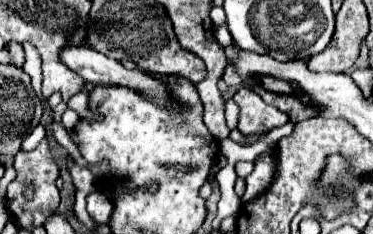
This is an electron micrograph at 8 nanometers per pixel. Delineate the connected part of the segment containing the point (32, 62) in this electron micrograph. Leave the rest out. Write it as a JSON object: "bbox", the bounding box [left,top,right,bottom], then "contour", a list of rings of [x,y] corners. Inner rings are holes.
{"bbox":[24,42,48,104],"contour":[[[24,42],[24,50],[26,50],[26,62],[24,62],[24,70],[30,74],[30,78],[32,78],[32,88],[36,90],[36,94],[40,96],[40,100],[44,104],[48,104],[46,102],[46,98],[42,96],[42,70],[40,70],[40,54],[38,54],[38,50],[30,44],[30,42]]]}

